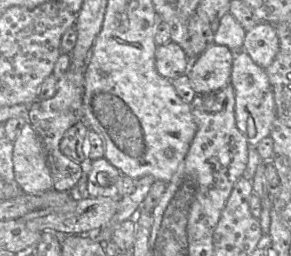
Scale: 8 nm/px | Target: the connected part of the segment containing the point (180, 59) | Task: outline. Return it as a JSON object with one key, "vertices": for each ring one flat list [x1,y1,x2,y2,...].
{"vertices":[[170,41,156,50,156,70,170,81,187,74,191,60,177,43]]}

